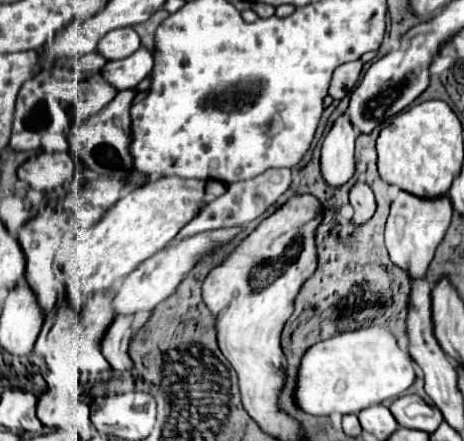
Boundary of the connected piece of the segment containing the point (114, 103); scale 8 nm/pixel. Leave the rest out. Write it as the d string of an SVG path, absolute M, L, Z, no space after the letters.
M121 90L99 114L79 122L71 136L69 146L73 156L83 162L91 172L99 176L117 176L117 178L133 178L135 164L131 158L131 104L137 96L137 90Z

